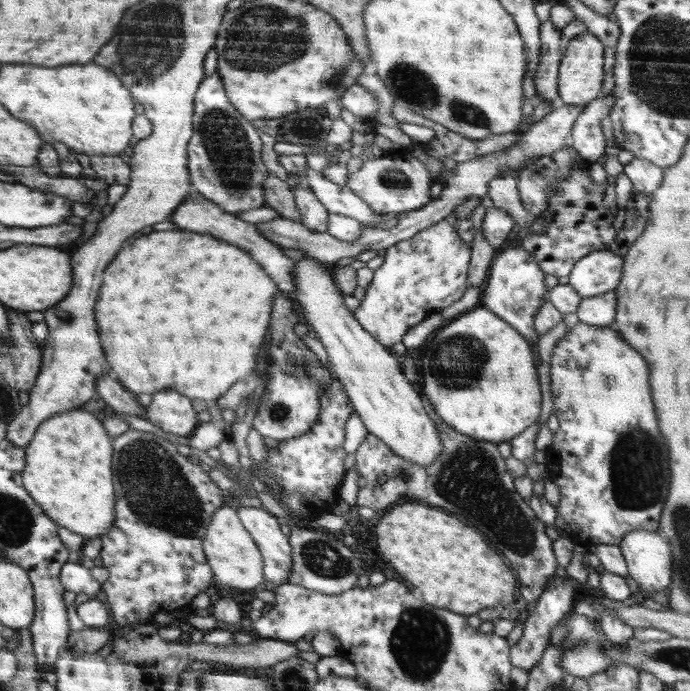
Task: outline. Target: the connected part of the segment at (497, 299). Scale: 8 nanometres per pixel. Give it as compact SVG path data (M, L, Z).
M510 246L496 256L494 264L490 267L490 278L487 287L482 290L480 305L501 315L510 326L522 330L523 338L538 345L539 337L534 330L534 321L537 320L538 309L546 301L549 290L544 286L545 272L530 251L522 246Z

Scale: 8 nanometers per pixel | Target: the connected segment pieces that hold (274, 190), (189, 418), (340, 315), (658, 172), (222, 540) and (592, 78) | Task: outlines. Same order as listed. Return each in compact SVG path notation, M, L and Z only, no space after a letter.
M269 172L264 181L265 204L278 212L280 217L299 220L298 208L294 201L293 193L286 181Z
M164 389L154 393L146 410L147 420L164 432L190 438L202 425L198 422L198 406L194 406L194 398L188 398L180 391Z
M308 253L294 263L294 292L291 294L302 306L308 328L316 332L326 349L330 370L340 380L342 390L347 392L366 430L400 457L422 466L432 464L442 453L442 440L436 434L434 422L424 412L420 396L404 378L398 358L374 339L344 306L336 283L328 266Z
M634 158L624 165L624 174L630 178L633 188L646 196L648 203L652 202L652 194L664 180L665 170L646 159Z
M235 504L217 508L210 519L210 525L206 527L204 552L209 566L213 568L214 579L231 589L236 587L244 591L256 588L265 580L265 576L262 576L262 568L265 568L262 566L263 555L253 536L241 522Z
M588 32L572 38L568 42L566 55L561 59L560 77L557 90L560 105L588 105L600 97L602 90L602 60L604 60L604 44L597 36Z

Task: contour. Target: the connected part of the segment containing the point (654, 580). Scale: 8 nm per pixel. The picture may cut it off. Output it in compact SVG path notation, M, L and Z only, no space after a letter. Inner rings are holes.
M634 529L619 542L621 554L626 562L629 577L640 584L639 592L652 594L667 590L674 578L674 551L671 542L659 534L658 530Z

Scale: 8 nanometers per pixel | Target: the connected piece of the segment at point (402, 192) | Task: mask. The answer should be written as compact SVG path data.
M383 153L362 164L355 173L348 174L346 186L374 212L385 216L396 216L398 213L416 210L430 201L430 176L424 164L417 157L406 156L398 158L396 162L410 162L410 164L392 164L392 158L385 158Z

